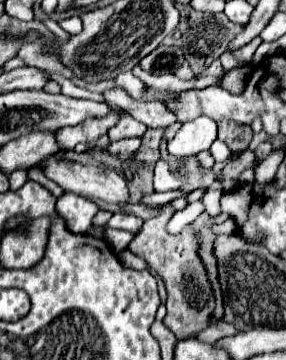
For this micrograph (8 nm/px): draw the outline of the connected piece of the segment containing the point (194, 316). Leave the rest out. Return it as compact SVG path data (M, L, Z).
M165 208L157 218L145 220L141 232L131 240L129 250L141 256L149 264L149 268L153 268L165 280L169 296L167 296L167 316L163 322L179 340L183 340L207 326L207 320L211 318L215 308L215 298L211 294L205 268L197 256L197 238L193 230L187 226L177 236L165 232L165 224L171 214L173 208Z

